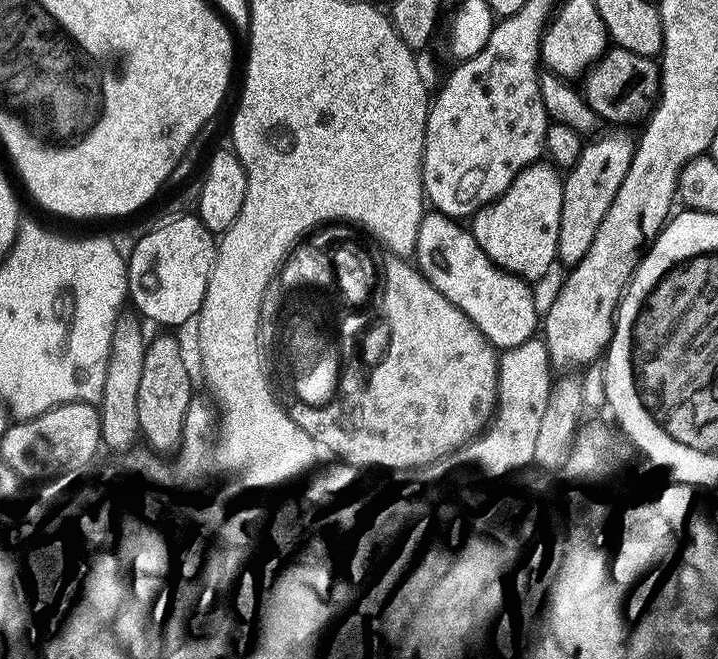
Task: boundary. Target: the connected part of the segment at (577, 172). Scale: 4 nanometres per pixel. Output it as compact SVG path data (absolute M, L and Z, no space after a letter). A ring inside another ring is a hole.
M628 130L601 131L595 138L589 139L573 168L567 169L562 183L562 214L558 226L557 261L562 265L575 266L590 250L594 242L594 234L598 234L598 226L602 218L610 210L610 202L620 189L620 183L626 178L626 170L630 170L632 156L636 152L636 140Z

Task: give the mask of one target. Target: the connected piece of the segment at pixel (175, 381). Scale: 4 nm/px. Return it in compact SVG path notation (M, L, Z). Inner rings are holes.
M156 336L147 341L142 362L142 378L138 385L138 426L140 436L153 453L179 449L184 433L186 410L190 406L194 389L184 352L172 336Z

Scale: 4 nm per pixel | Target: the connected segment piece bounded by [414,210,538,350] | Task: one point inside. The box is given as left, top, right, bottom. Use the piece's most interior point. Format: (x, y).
(500, 304)

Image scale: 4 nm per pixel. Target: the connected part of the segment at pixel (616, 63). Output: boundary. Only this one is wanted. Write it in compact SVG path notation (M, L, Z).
M612 46L584 73L582 83L582 95L590 110L594 110L601 121L609 120L612 123L609 125L624 126L627 120L643 121L655 108L656 98L660 95L660 66L651 56L639 56L625 48Z

